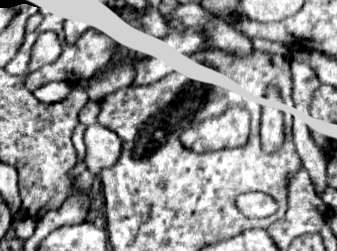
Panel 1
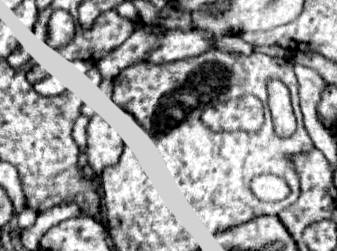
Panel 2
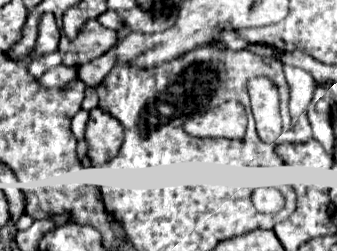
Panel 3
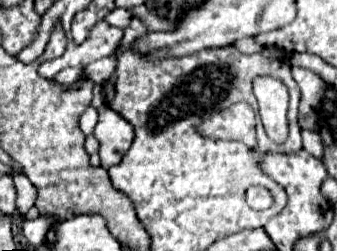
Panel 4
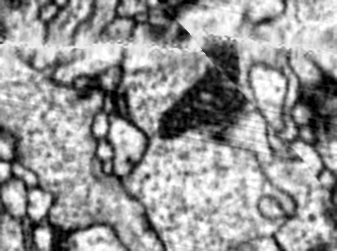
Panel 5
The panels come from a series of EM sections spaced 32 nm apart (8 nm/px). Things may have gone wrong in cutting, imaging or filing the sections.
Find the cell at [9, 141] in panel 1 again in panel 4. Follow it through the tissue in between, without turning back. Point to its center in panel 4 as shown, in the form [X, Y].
[36, 123]

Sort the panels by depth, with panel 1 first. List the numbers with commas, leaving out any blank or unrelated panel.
1, 2, 3, 4, 5

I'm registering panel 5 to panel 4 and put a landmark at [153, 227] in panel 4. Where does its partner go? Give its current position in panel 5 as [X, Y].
[165, 235]

